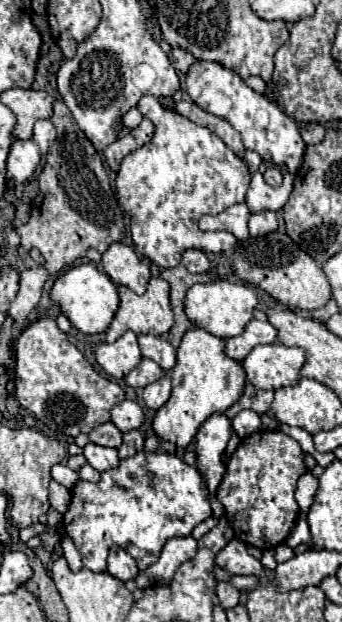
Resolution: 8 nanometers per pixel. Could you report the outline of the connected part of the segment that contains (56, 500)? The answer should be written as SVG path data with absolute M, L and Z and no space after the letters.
M55 480L51 482L51 488L49 488L49 500L51 500L51 508L57 510L59 514L65 514L65 510L69 508L69 490L61 484L57 484Z

